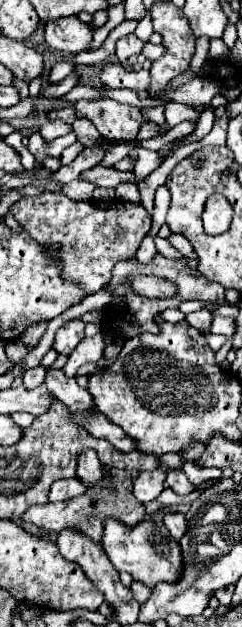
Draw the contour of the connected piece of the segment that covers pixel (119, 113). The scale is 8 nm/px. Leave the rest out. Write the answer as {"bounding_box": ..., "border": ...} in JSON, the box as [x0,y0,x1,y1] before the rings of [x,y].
{"bounding_box":[75,98,145,140],"border":[[[109,98],[95,102],[79,100],[75,110],[79,118],[91,118],[101,136],[107,140],[133,140],[137,136],[139,124],[145,120],[145,116],[141,116],[135,106],[117,104]]]}

